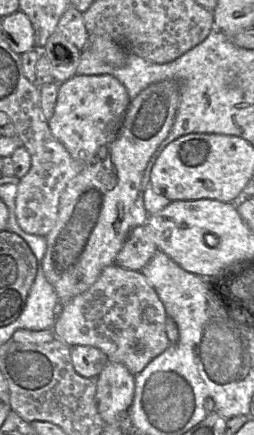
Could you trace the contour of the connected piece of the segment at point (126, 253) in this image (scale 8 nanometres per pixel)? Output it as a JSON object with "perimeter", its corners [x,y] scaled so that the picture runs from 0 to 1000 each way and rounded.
{"perimeter":[[[575,517],[524,522],[465,582],[453,609],[555,623],[622,577]]]}

